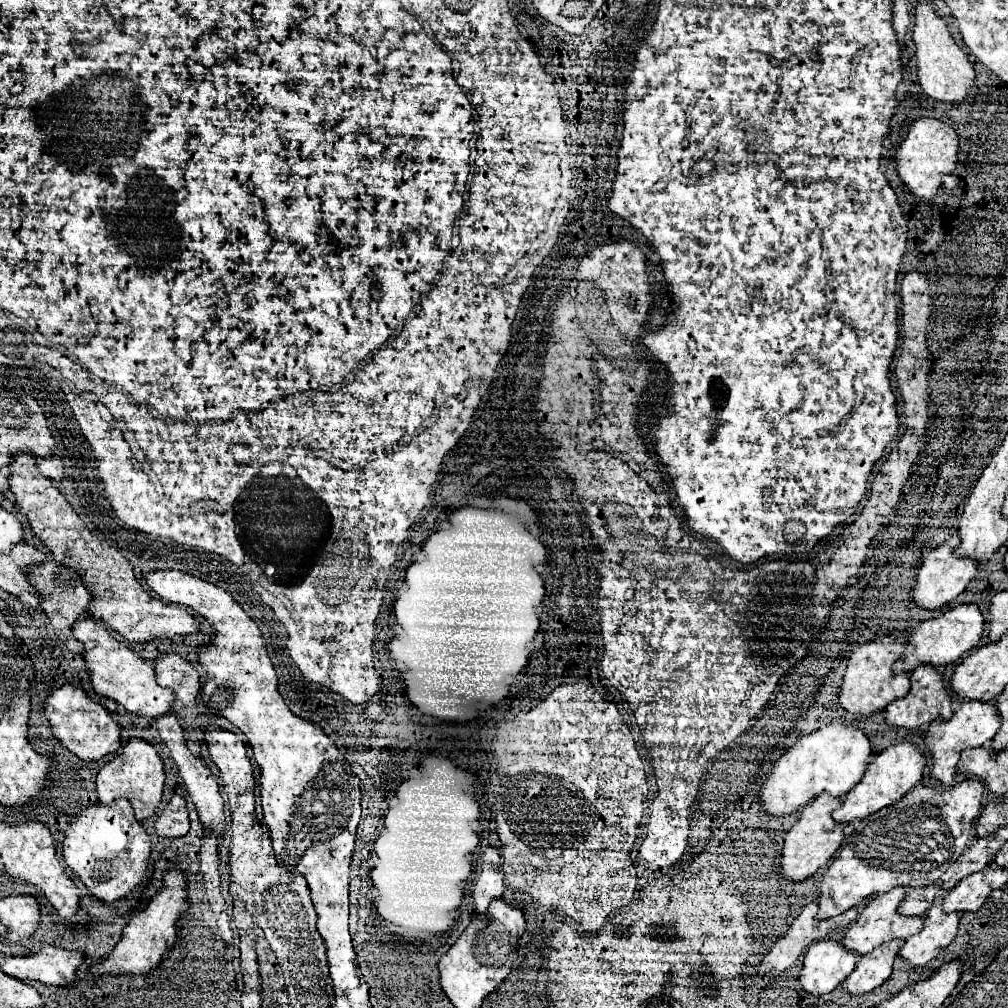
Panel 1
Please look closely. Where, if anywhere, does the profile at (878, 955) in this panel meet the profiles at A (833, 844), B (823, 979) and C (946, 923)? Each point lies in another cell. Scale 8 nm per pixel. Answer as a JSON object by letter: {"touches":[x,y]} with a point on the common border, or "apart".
{"A":"apart","B":{"touches":[851,971]},"C":{"touches":[900,946]}}

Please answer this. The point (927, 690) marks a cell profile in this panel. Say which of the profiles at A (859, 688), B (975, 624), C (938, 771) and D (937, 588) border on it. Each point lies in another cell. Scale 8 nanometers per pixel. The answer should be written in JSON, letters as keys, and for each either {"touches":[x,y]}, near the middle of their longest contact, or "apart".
{"A":{"touches":[901,697]},"B":{"touches":[926,663]},"C":{"touches":[938,718]},"D":"apart"}

